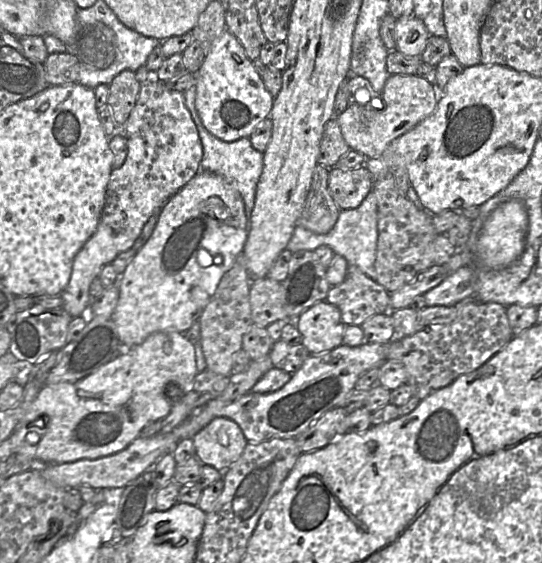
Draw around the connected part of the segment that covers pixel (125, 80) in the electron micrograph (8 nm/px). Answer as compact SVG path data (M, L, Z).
M124 70L114 77L109 85L107 104L112 112L117 127L123 127L132 112L141 83L136 79L135 72Z

